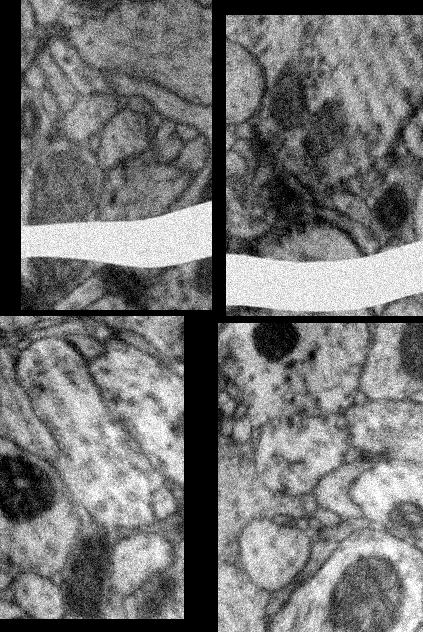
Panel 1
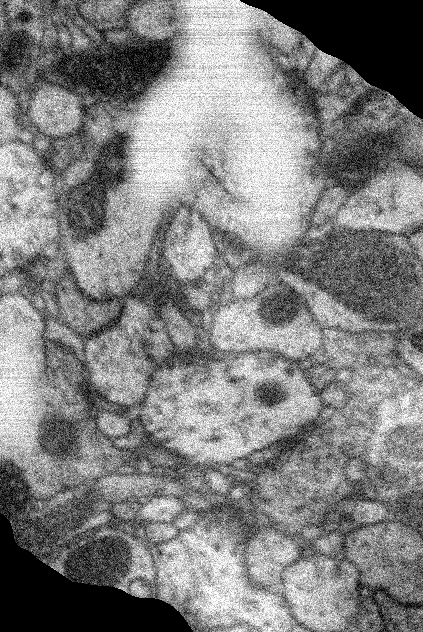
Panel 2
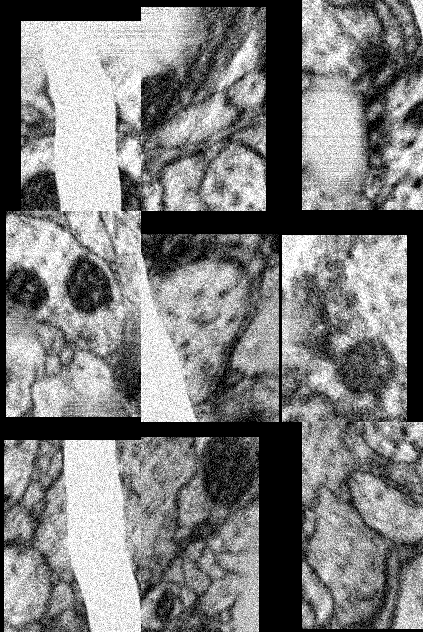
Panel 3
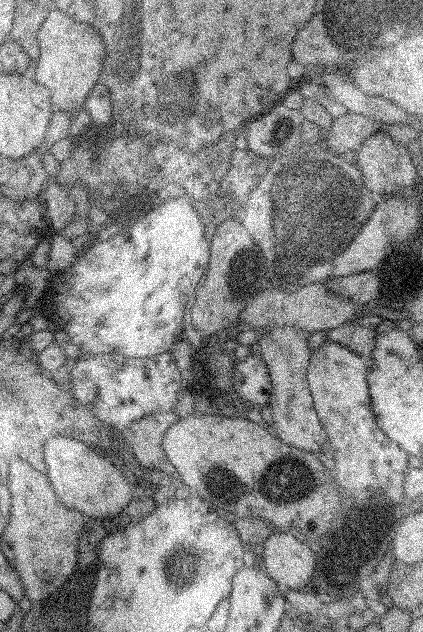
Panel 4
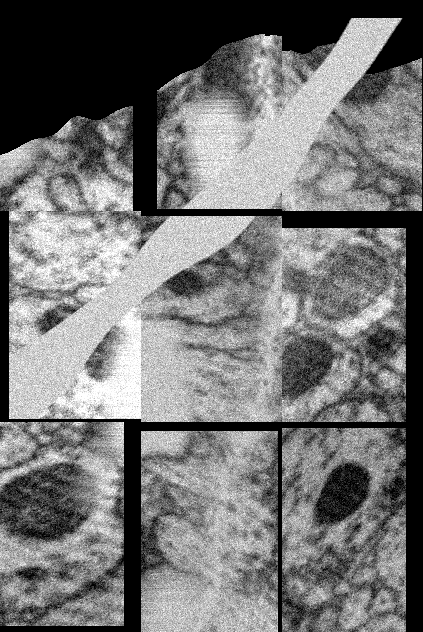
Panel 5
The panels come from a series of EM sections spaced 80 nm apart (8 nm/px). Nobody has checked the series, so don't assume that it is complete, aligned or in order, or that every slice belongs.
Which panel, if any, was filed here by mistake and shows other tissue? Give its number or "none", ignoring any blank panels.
none

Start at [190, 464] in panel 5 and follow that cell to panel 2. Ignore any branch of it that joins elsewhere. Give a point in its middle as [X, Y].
[84, 314]

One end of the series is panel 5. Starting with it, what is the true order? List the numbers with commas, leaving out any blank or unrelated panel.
5, 1, 3, 4, 2

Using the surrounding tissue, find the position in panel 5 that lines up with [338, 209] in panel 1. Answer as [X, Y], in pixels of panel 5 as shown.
[400, 397]

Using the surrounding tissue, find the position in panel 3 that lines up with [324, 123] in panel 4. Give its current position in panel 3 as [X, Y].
[202, 587]

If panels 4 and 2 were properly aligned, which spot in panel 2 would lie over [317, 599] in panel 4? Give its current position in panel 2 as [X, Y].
[35, 64]

